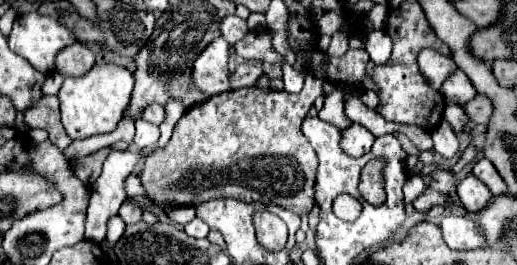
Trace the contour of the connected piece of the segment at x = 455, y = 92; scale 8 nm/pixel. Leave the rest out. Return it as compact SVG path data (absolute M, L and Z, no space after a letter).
M457 70L443 82L441 94L447 104L467 104L477 96L477 90L471 80L461 70Z

